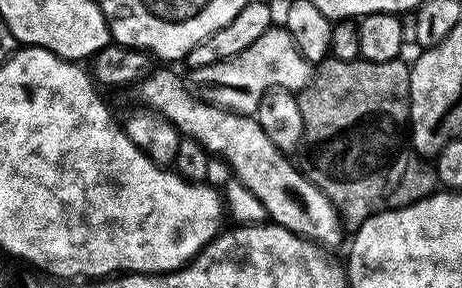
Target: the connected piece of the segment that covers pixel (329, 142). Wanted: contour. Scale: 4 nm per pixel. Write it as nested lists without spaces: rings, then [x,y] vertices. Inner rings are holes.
[[[330,50],[320,57],[315,78],[300,93],[299,101],[304,120],[304,139],[299,147],[299,155],[301,154],[301,168],[299,167],[299,172],[313,187],[325,195],[338,229],[341,227],[349,228],[348,230],[356,230],[363,222],[363,218],[367,218],[373,212],[382,212],[392,208],[406,208],[412,204],[418,204],[421,200],[436,196],[442,191],[441,175],[437,173],[436,163],[424,160],[416,148],[413,147],[411,139],[413,115],[411,114],[411,102],[409,101],[411,98],[411,68],[408,63],[404,64],[403,61],[404,59],[401,58],[395,60],[376,60],[364,54],[360,56],[340,56],[338,52]]]

